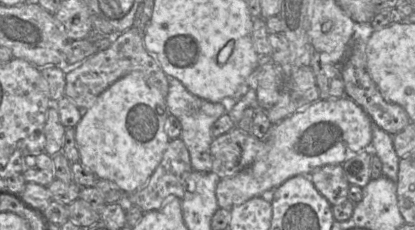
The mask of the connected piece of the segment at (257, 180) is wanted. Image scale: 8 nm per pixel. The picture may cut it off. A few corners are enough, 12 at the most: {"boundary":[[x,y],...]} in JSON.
{"boundary":[[319,99],[274,123],[267,155],[220,179],[231,210],[372,146],[352,99]]}

